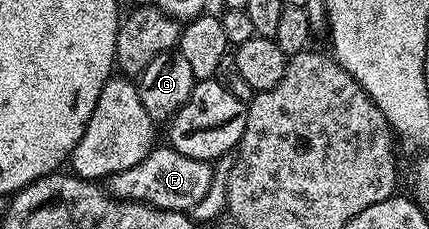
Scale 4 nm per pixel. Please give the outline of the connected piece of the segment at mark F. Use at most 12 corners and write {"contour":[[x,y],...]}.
{"contour":[[170,147],[107,178],[117,201],[195,210],[213,166]]}

